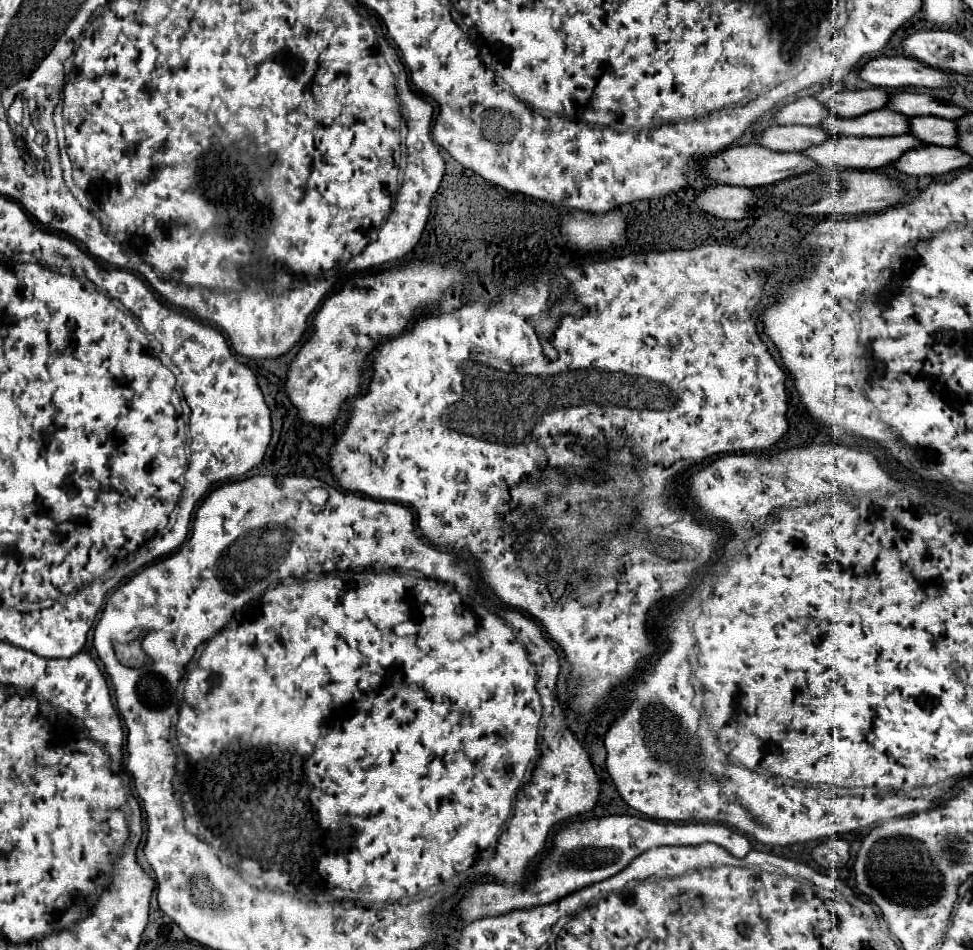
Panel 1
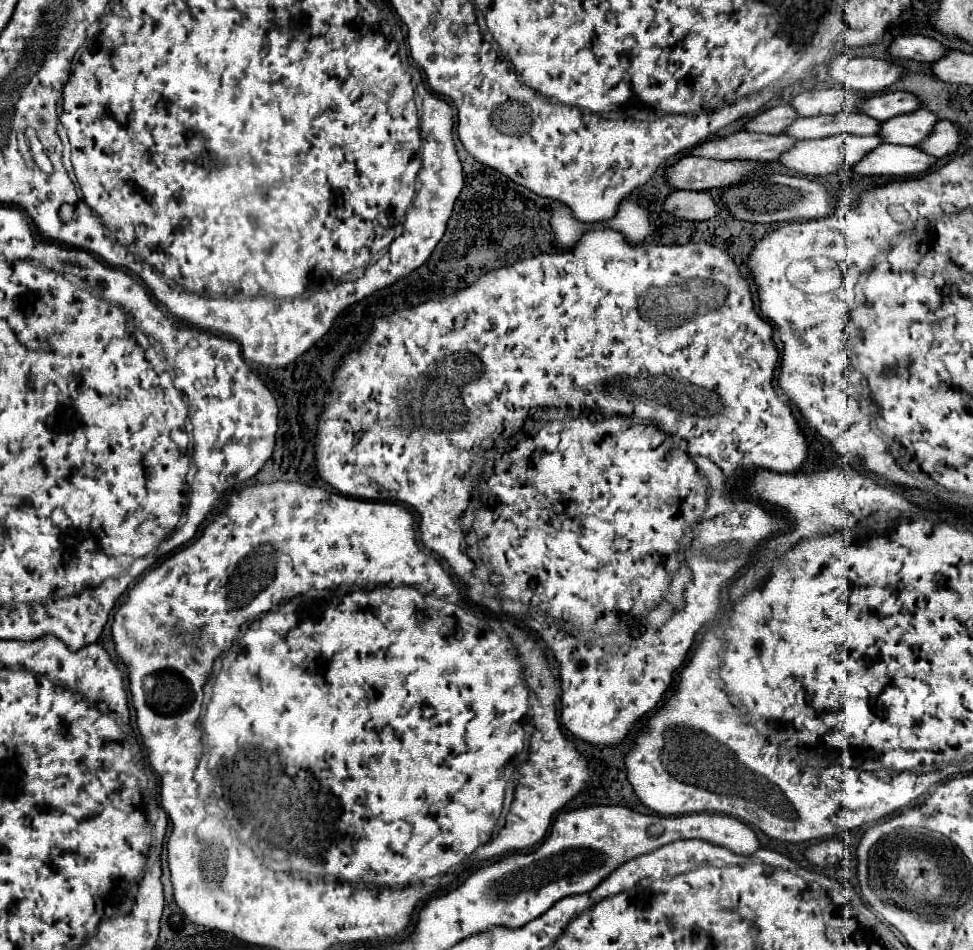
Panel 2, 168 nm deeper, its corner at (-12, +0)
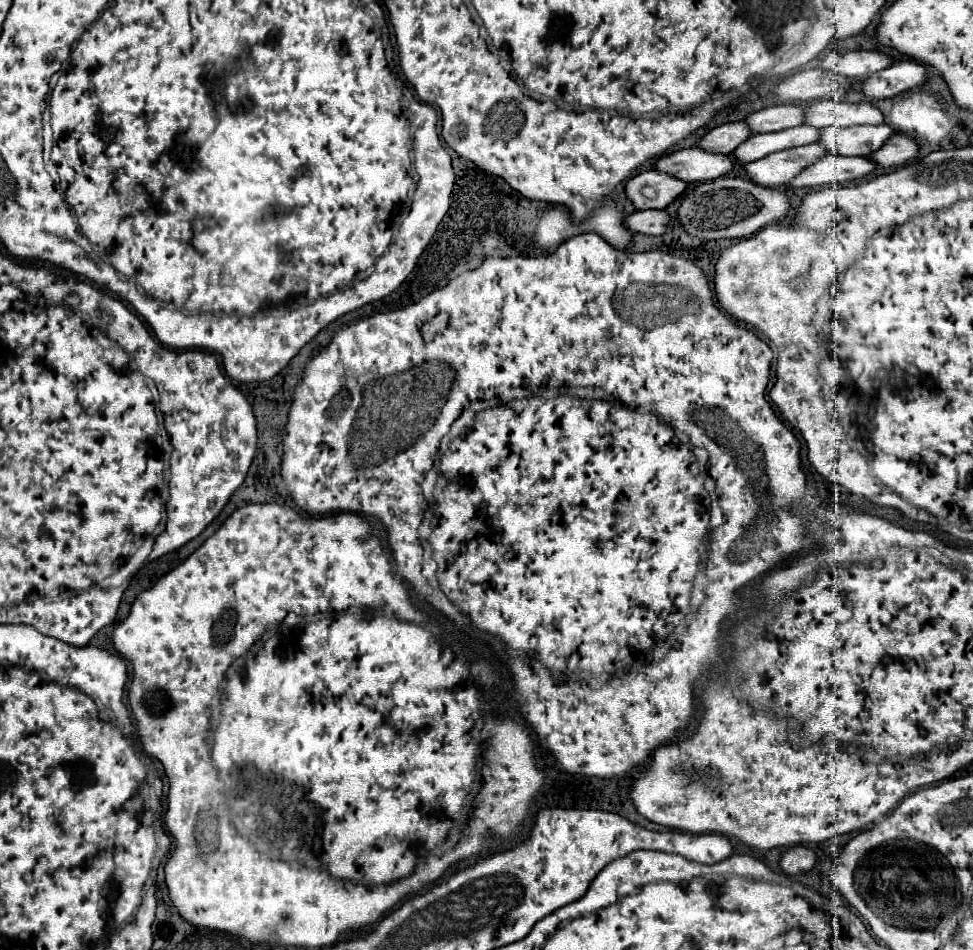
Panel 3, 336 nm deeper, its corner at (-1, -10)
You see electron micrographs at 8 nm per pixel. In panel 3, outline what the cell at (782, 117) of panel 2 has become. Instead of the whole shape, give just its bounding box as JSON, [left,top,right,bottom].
[696,122,752,154]

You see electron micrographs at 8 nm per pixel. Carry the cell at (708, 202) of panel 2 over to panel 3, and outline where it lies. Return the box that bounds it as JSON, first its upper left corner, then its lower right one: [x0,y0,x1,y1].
[624,210,672,234]

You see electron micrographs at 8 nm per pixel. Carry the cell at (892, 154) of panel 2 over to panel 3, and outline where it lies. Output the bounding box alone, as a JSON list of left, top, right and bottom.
[790,154,876,188]

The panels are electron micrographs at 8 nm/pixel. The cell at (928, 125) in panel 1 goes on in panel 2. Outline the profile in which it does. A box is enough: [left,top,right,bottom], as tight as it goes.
[879,110,939,146]

